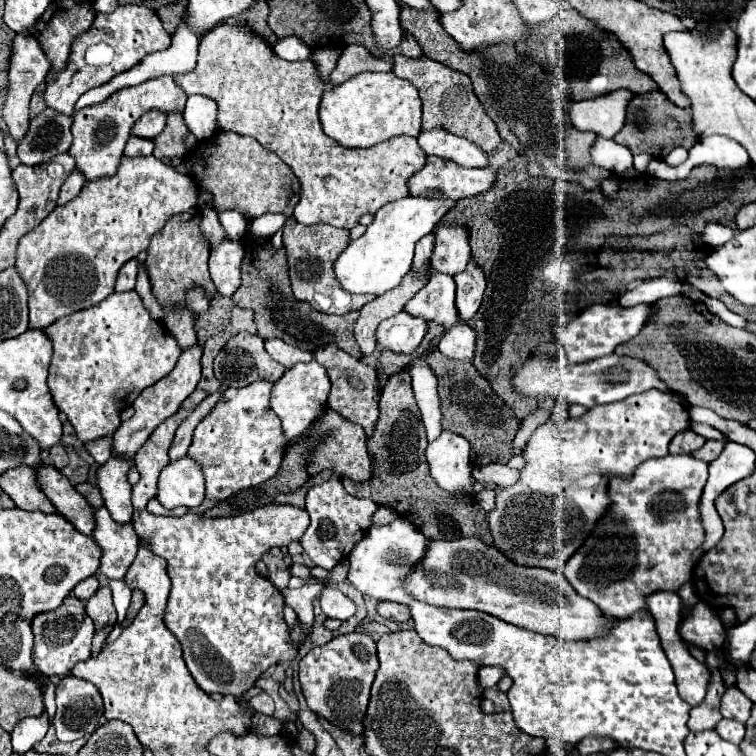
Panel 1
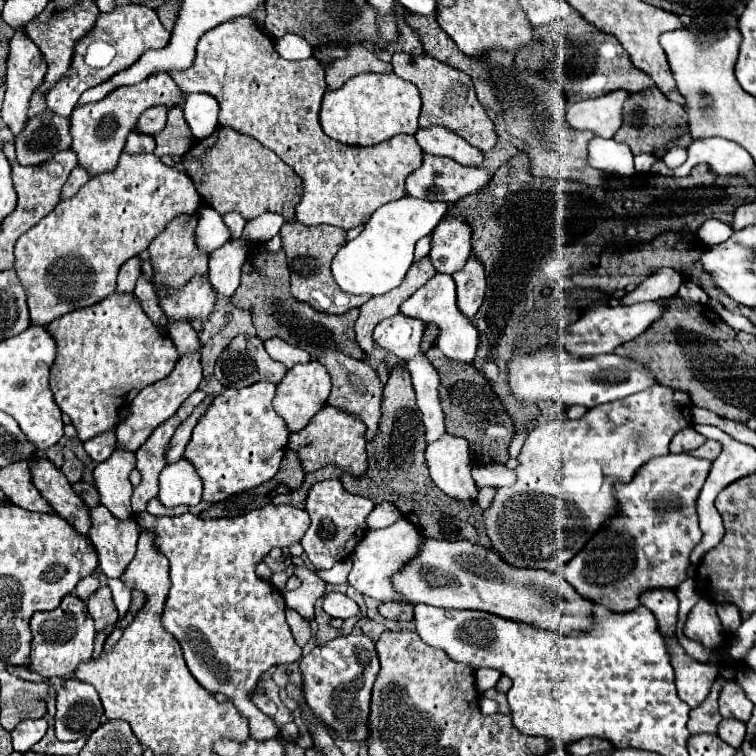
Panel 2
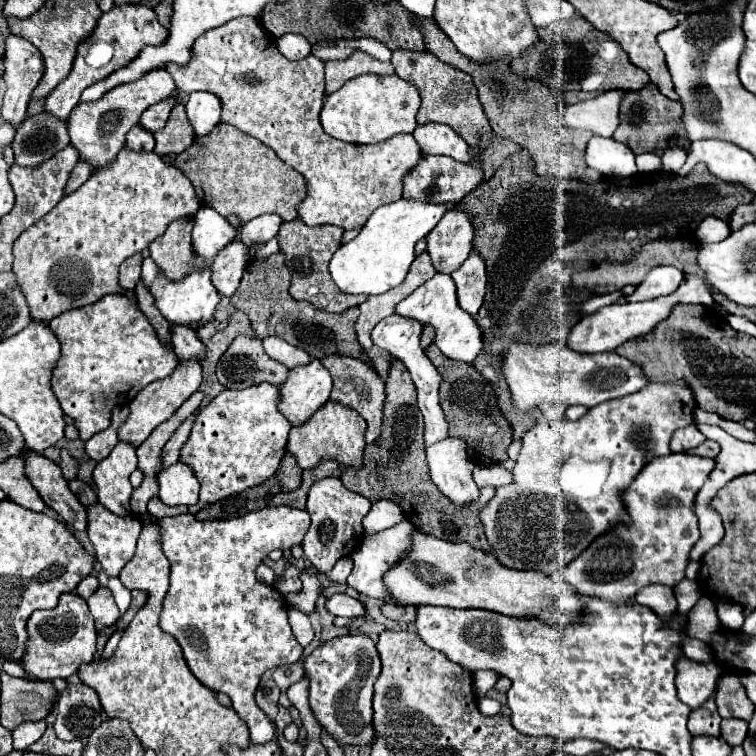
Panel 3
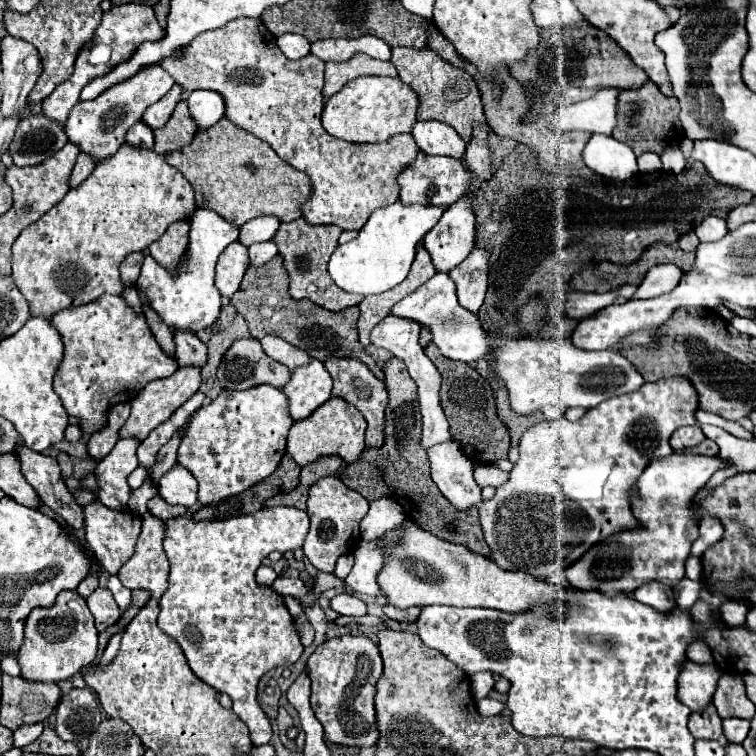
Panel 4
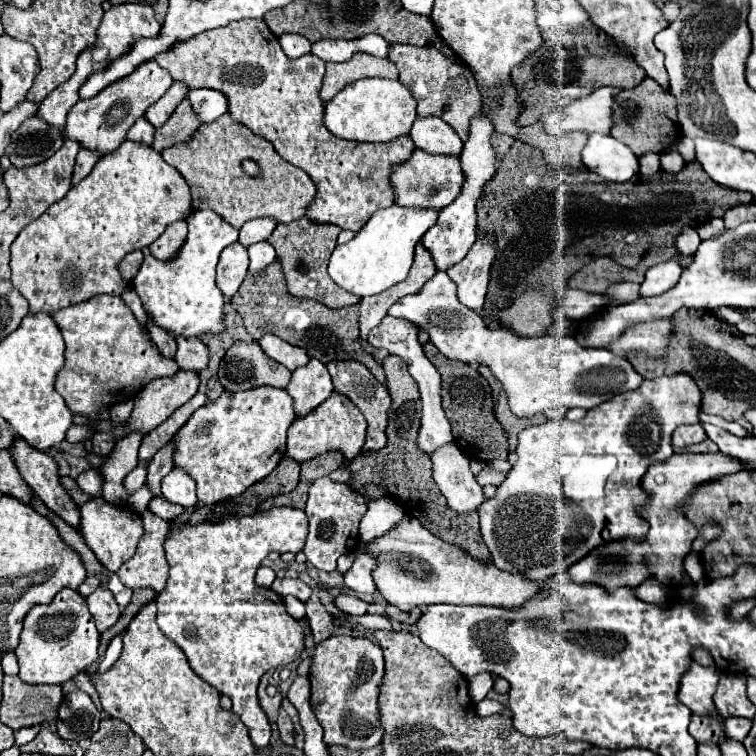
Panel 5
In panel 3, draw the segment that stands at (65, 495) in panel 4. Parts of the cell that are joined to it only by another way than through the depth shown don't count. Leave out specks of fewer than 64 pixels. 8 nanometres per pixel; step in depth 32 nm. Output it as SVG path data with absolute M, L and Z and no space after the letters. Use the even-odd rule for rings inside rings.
M28 452L24 462L26 462L28 480L38 490L38 494L48 504L48 508L52 508L72 530L86 532L88 526L86 508L68 488L68 482L62 476L60 466L36 452Z

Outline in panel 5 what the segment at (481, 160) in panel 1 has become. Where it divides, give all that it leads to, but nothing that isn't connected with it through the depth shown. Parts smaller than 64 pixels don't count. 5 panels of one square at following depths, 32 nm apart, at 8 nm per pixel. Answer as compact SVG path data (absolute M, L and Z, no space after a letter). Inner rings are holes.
M428 116L428 118L416 118L412 132L410 132L416 148L428 152L428 154L452 154L460 156L464 142L460 136L440 118Z

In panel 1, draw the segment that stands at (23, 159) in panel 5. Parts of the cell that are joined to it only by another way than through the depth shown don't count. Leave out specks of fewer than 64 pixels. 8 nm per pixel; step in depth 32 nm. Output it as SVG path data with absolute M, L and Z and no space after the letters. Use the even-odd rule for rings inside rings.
M46 108L32 122L26 138L18 144L22 164L36 166L48 162L56 154L64 154L72 144L72 116L64 116Z

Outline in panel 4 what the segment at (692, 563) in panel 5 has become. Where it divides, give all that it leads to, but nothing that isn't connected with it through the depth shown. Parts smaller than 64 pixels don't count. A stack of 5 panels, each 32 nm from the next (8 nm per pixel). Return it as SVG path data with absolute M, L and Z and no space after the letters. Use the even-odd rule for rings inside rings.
M688 558L686 560L686 578L690 580L700 580L700 574L702 574L702 564L698 558Z

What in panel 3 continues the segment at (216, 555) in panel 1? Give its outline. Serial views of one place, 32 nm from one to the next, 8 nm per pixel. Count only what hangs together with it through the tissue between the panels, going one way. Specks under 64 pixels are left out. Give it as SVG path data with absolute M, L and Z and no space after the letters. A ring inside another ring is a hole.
M194 392L166 422L162 422L148 438L144 444L136 448L138 456L138 468L144 472L144 480L138 488L132 492L132 514L140 516L142 524L156 522L160 528L160 542L166 558L170 560L170 590L164 598L164 608L160 614L160 626L164 632L172 634L178 644L184 650L184 658L188 668L194 672L194 676L210 690L214 692L224 692L230 696L238 716L248 724L250 728L250 738L256 744L270 742L276 734L274 722L256 706L254 702L254 692L258 688L260 676L276 668L278 664L289 665L298 661L302 656L302 646L296 642L292 628L288 624L288 610L286 610L286 600L284 596L274 588L264 582L258 582L254 576L254 570L258 564L268 556L272 550L290 550L292 546L300 544L304 534L310 528L310 516L306 510L298 510L292 506L266 506L262 510L244 514L240 518L228 518L228 520L196 520L192 514L182 514L176 518L154 518L146 512L146 504L150 498L158 496L158 472L162 468L162 448L174 434L174 430L190 416L196 412L196 408L202 404L204 392Z

